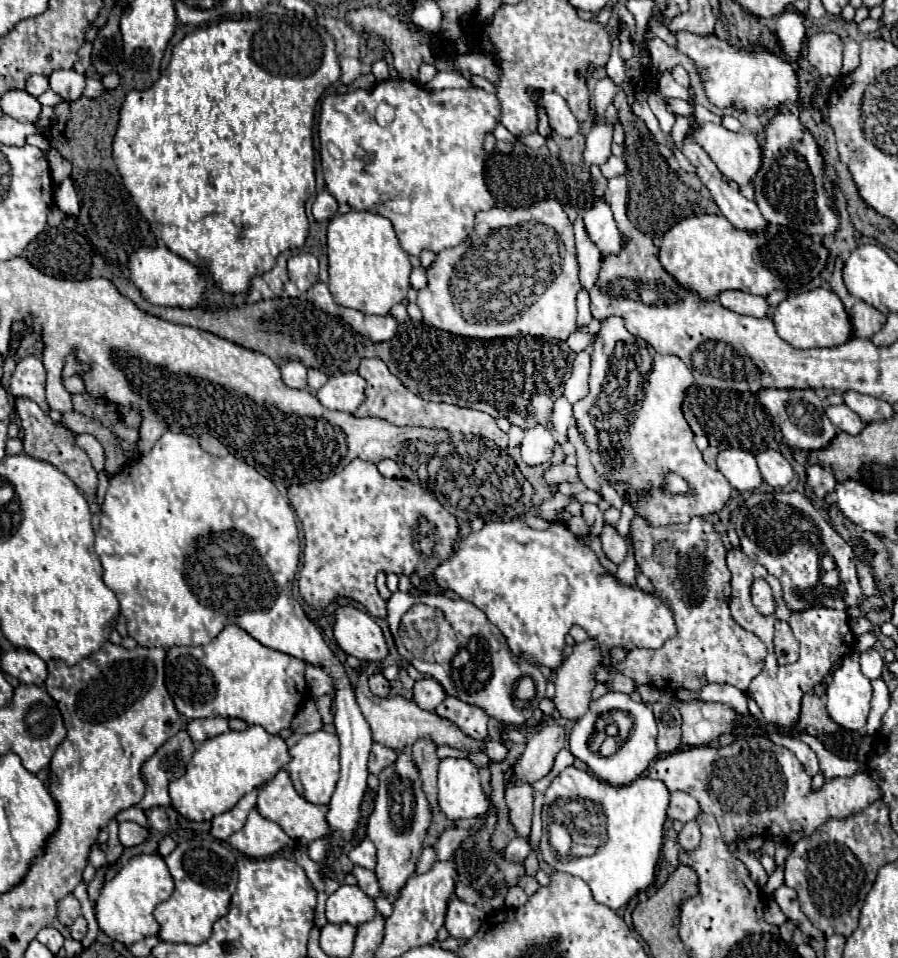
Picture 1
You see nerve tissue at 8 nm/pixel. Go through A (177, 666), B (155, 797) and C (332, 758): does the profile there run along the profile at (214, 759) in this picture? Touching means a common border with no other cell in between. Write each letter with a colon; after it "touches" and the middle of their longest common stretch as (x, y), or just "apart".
A: touches (264, 729)
B: touches (179, 776)
C: touches (289, 756)

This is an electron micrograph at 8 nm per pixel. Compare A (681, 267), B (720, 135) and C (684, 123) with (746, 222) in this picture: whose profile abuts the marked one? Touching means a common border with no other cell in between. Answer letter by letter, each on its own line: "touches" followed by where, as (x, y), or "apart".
A: touches (741, 229)
B: touches (708, 155)
C: touches (681, 140)

